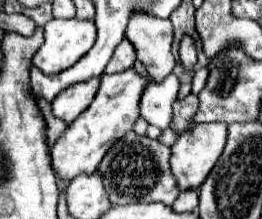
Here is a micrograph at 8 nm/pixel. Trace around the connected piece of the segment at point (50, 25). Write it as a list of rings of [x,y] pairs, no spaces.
[[[53,18],[45,24],[45,42],[33,58],[33,64],[55,74],[73,66],[95,44],[95,22],[79,18]]]

